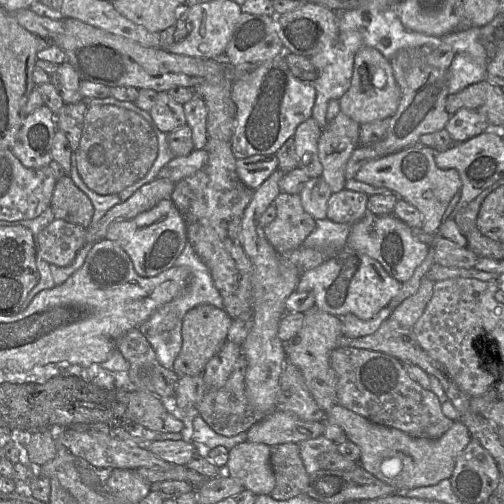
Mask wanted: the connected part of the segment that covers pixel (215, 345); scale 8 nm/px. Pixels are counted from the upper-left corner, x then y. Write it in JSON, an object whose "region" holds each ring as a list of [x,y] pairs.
{"region":[[[209,304],[198,305],[186,313],[182,324],[182,347],[173,366],[178,377],[203,373],[207,362],[227,341],[231,322],[232,318],[224,309]]]}

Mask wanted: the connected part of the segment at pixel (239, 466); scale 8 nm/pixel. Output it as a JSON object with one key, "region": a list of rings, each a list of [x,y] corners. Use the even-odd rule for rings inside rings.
{"region":[[[249,441],[237,444],[229,450],[228,462],[223,472],[238,480],[244,489],[256,496],[270,495],[276,484],[270,447]]]}

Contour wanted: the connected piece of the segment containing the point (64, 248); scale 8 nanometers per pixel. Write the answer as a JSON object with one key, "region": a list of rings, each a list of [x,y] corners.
{"region":[[[55,218],[34,237],[37,255],[50,265],[71,265],[86,243],[87,228]]]}

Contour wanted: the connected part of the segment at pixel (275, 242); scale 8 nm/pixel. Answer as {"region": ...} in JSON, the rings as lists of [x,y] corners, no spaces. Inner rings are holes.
{"region":[[[280,192],[273,203],[276,217],[264,227],[264,234],[279,254],[288,254],[302,246],[316,220],[304,210],[299,194]]]}

